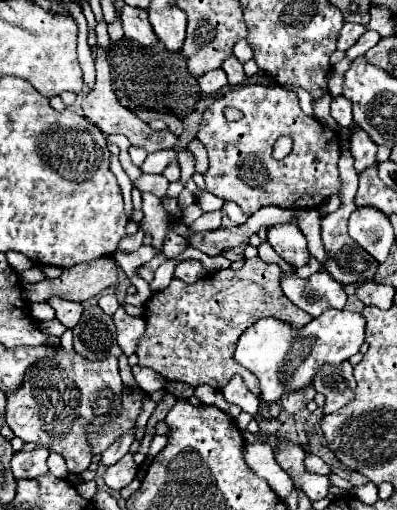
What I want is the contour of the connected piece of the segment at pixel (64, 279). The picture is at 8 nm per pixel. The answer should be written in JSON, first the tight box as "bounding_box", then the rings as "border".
{"bounding_box":[24,256,118,302],"border":[[[102,256],[88,264],[64,268],[60,278],[24,284],[28,302],[46,302],[50,296],[62,296],[72,302],[84,302],[118,284],[118,268],[112,256]]]}

